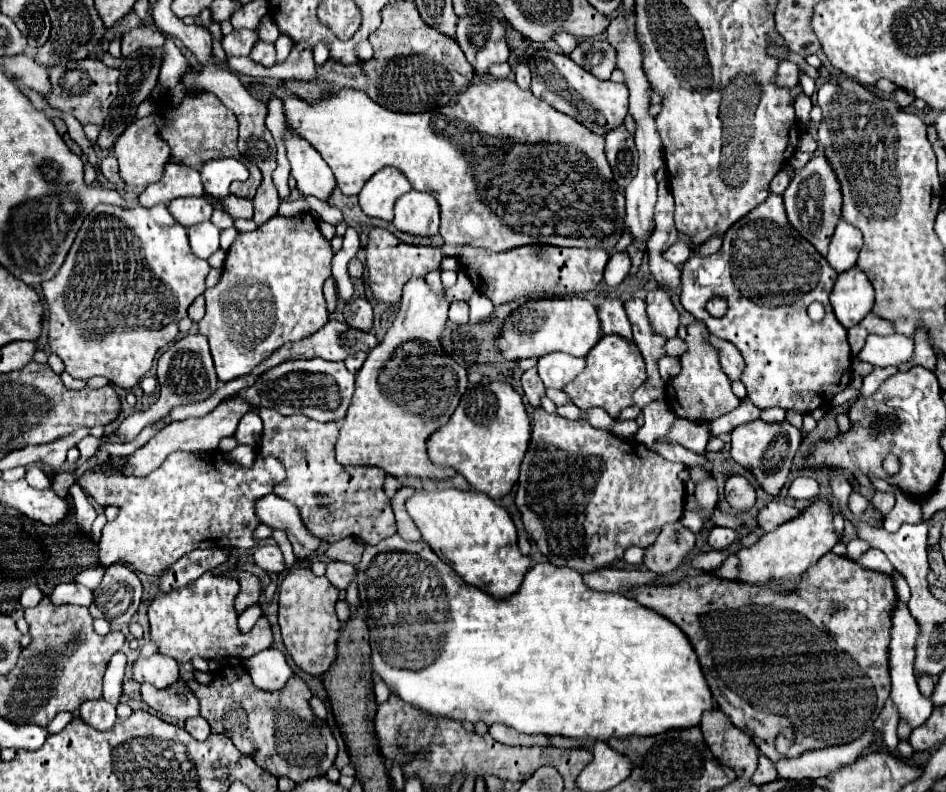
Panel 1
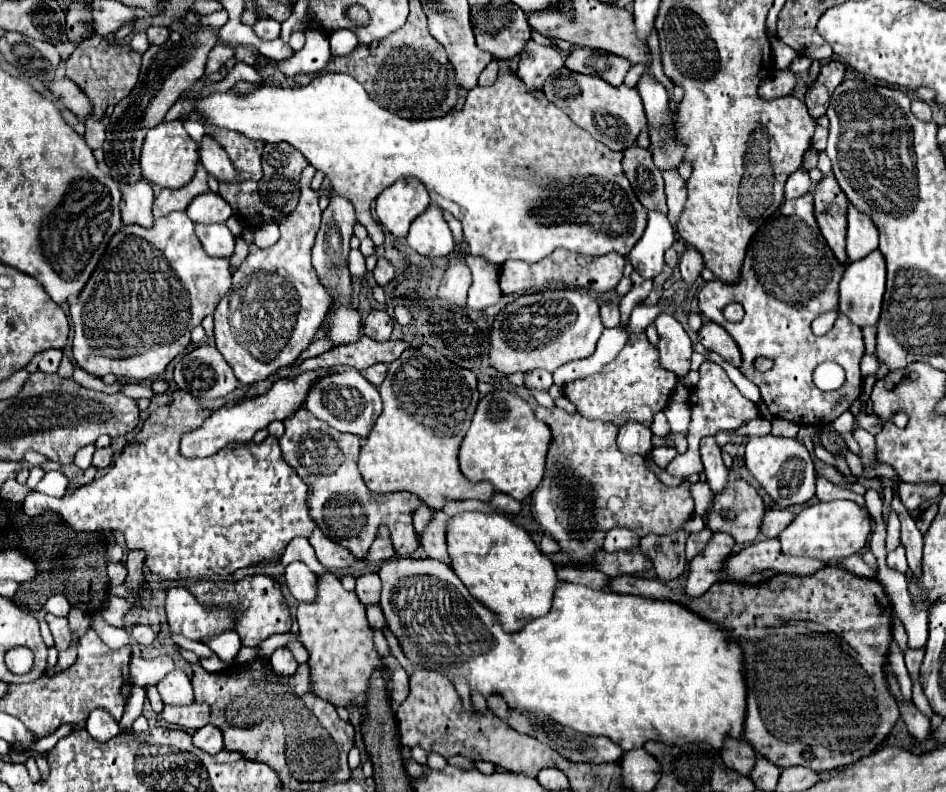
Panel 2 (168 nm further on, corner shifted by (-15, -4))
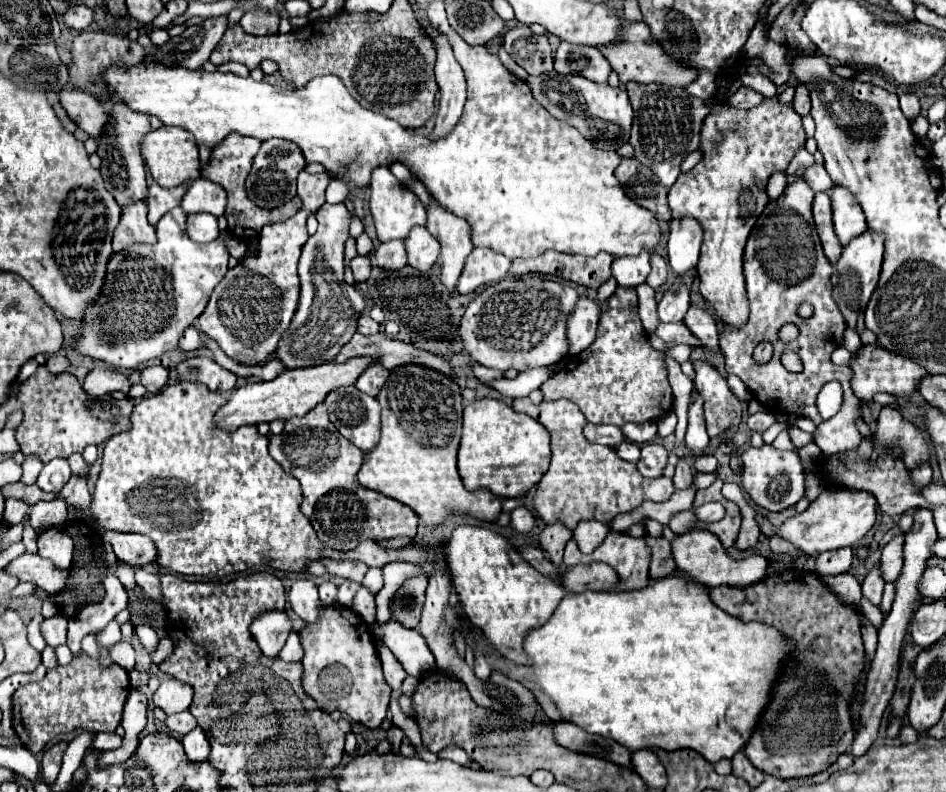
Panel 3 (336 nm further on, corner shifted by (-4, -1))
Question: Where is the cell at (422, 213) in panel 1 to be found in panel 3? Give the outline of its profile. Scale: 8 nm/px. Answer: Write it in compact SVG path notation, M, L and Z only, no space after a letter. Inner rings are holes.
M416 226L410 230L408 238L404 240L408 252L408 264L426 272L440 256L440 244L436 238L430 236L426 226Z

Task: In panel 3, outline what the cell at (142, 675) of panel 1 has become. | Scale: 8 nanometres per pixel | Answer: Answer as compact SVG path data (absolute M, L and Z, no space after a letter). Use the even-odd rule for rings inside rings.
M162 680L158 690L152 694L152 702L162 708L166 714L182 712L190 706L192 702L192 686L180 682L180 680Z

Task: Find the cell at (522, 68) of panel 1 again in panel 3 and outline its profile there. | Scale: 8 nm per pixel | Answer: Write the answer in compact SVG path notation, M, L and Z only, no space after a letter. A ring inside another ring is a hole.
M518 26L520 30L508 30L504 36L504 50L520 64L528 74L540 76L552 72L552 50L546 36L536 36L528 26Z

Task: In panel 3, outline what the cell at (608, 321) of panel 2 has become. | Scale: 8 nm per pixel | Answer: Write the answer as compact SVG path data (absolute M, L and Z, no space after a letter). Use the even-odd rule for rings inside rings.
M580 298L572 316L568 318L568 340L570 340L570 356L586 350L596 338L596 326L600 320L602 306L596 300Z

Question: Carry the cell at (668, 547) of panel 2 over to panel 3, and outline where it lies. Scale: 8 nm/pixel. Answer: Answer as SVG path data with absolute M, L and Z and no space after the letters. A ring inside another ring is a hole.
M644 536L646 544L652 548L652 562L650 562L650 578L652 580L660 580L666 578L674 572L676 564L674 564L674 556L672 556L672 546L666 538L652 538L652 536Z

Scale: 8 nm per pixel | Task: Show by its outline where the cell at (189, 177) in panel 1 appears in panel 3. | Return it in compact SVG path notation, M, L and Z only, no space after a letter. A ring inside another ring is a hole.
M150 184L150 208L148 208L148 222L156 226L156 222L174 206L180 204L184 192L188 190L188 184L180 184L176 188L162 188L160 184Z

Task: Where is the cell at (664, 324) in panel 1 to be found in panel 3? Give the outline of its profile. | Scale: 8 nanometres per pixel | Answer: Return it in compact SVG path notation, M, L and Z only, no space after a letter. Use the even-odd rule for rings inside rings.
M680 218L670 222L670 236L668 236L668 258L670 268L682 276L688 270L696 268L702 244L702 228L692 218Z

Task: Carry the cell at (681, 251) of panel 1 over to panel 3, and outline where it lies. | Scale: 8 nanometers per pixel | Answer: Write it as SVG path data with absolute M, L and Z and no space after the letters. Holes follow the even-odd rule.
M652 254L650 262L651 272L646 279L646 283L657 290L666 282L669 267L666 260L662 256L658 256L658 254Z

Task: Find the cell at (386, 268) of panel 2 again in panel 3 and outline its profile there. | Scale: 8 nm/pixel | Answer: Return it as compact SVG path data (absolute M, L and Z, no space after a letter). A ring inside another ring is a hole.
M402 240L384 242L374 252L376 266L382 270L400 270L406 266L406 250Z

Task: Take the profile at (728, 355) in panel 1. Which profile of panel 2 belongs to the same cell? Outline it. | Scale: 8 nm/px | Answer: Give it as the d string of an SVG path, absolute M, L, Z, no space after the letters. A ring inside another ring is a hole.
M709 321L699 329L697 335L699 335L699 341L703 343L703 347L707 347L709 351L719 353L733 367L739 367L741 351L737 347L737 343L731 339L731 335L721 325Z

